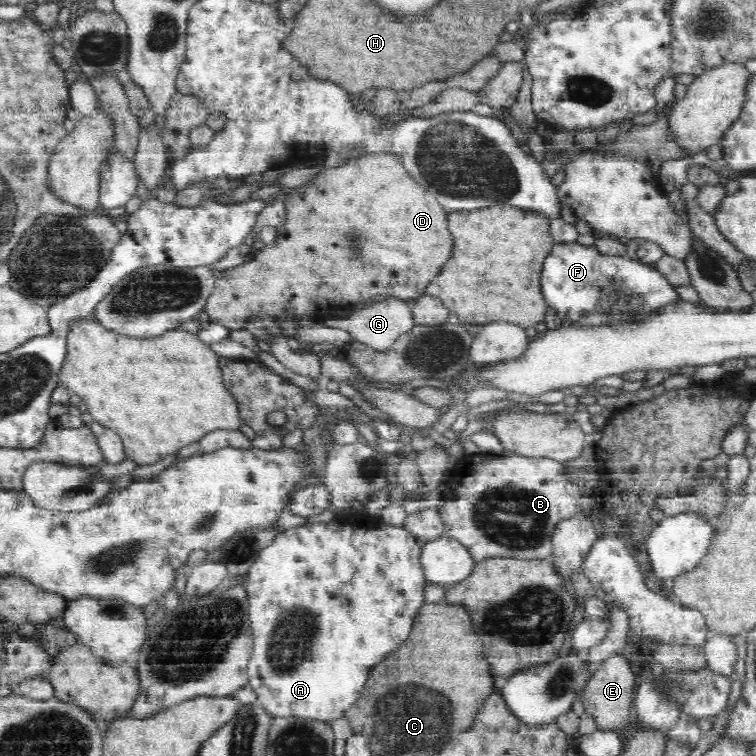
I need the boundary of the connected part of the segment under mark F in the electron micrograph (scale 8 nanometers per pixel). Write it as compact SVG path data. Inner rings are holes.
M576 241L554 244L544 260L542 292L546 303L566 325L618 325L636 319L658 316L664 308L685 302L668 283L668 278L656 271L654 263L643 264L628 256L610 256L601 253L595 245Z

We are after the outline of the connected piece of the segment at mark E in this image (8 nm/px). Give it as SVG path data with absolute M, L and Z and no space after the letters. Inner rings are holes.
M618 654L605 660L604 664L595 672L595 675L588 680L587 688L584 689L581 700L585 712L594 718L597 728L601 731L627 733L631 729L630 708L632 708L634 688L636 688L634 674L628 660Z

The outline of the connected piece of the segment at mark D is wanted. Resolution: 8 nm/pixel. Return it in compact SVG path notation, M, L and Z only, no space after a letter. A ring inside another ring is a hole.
M372 152L361 157L347 160L344 166L323 169L312 180L295 188L284 191L281 198L285 206L286 221L277 226L276 240L269 245L264 245L259 251L254 250L252 258L240 266L222 271L222 276L215 283L215 288L210 294L205 312L209 320L221 324L229 330L244 330L251 316L260 317L262 314L278 318L282 312L292 312L296 321L302 320L307 315L314 315L320 309L335 308L339 305L355 305L362 302L372 302L376 299L395 297L404 300L420 299L425 294L428 284L440 273L440 269L451 257L454 242L446 228L446 212L443 205L432 196L427 189L420 188L412 176L404 170L403 159L400 155L386 152Z

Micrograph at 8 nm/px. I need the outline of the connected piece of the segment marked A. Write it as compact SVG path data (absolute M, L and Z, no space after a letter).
M366 511L339 513L329 522L304 523L290 527L263 548L258 558L247 572L247 598L250 600L250 622L252 622L252 636L254 636L252 654L247 666L249 685L254 689L257 703L271 716L294 716L298 718L312 718L316 720L333 721L347 716L356 700L361 696L362 688L366 684L368 672L372 668L362 668L366 664L378 664L388 656L388 652L400 648L404 640L410 636L416 615L425 603L424 591L427 584L424 571L420 564L421 542L404 527L386 524L381 516L371 516Z

